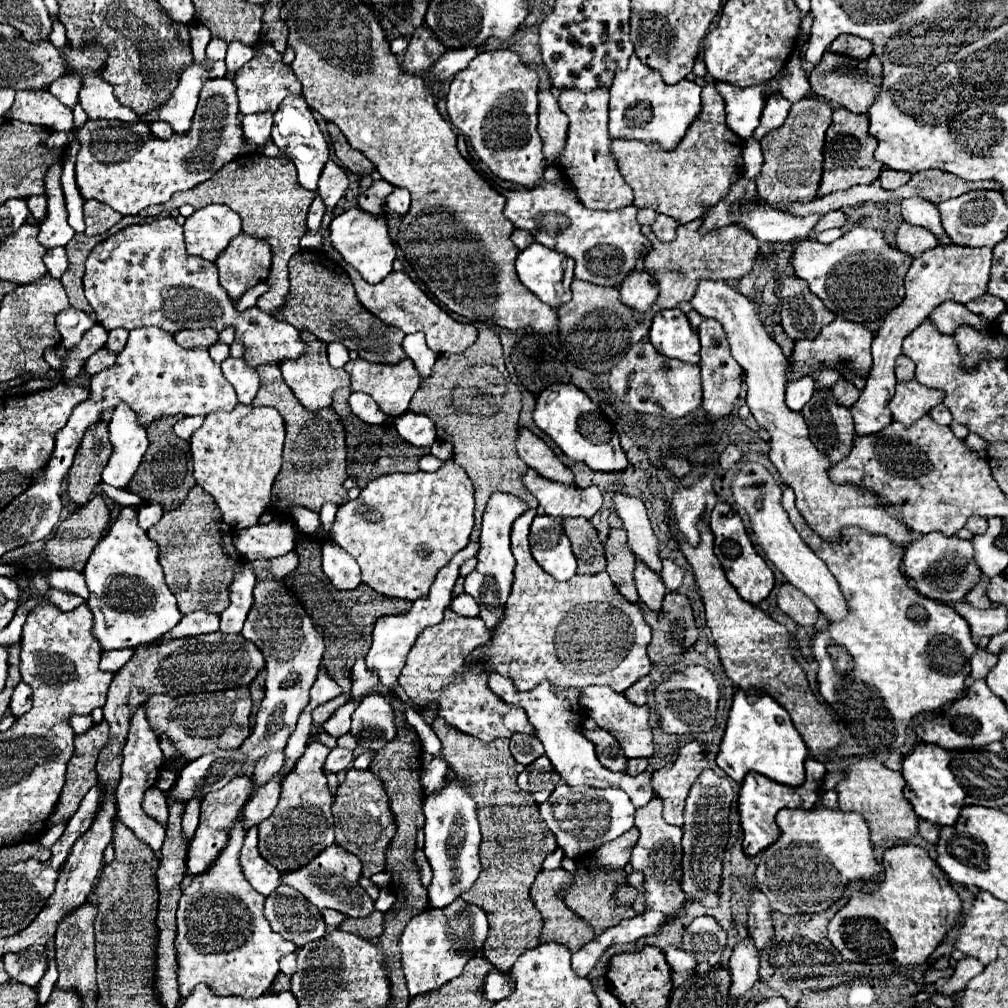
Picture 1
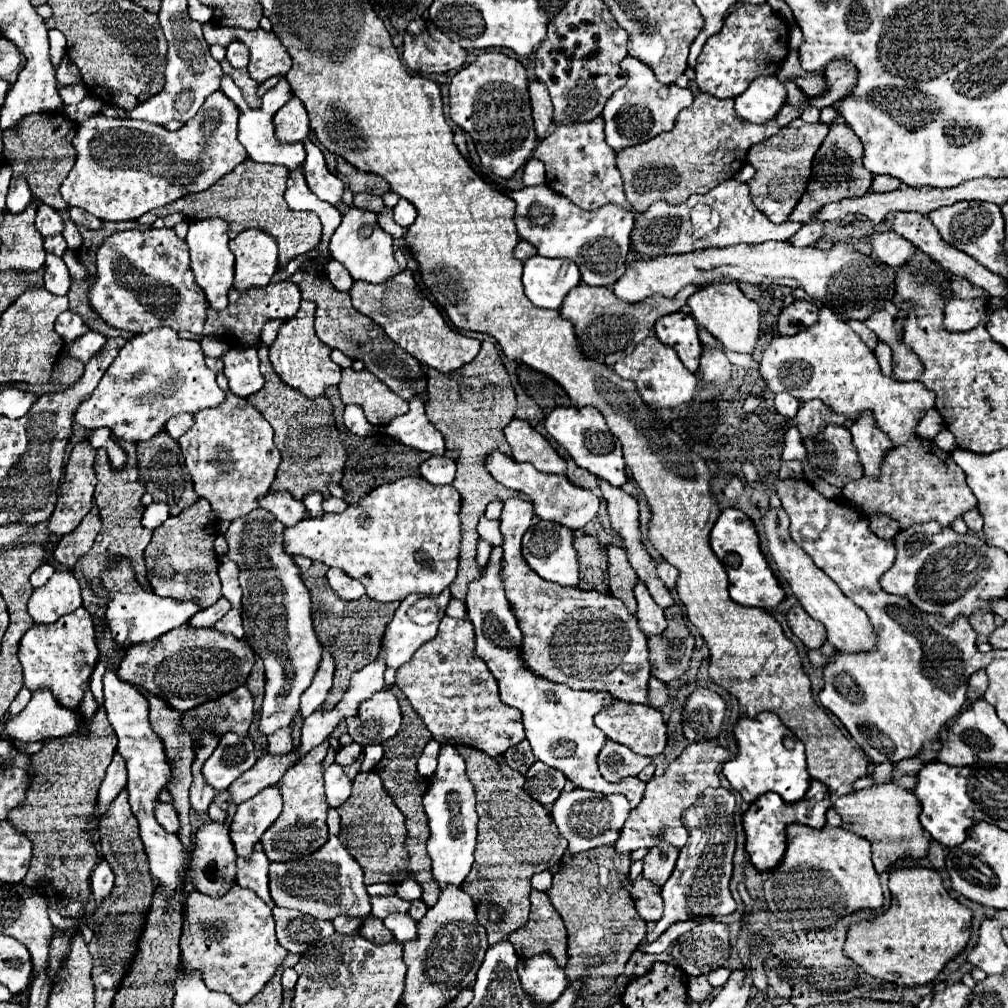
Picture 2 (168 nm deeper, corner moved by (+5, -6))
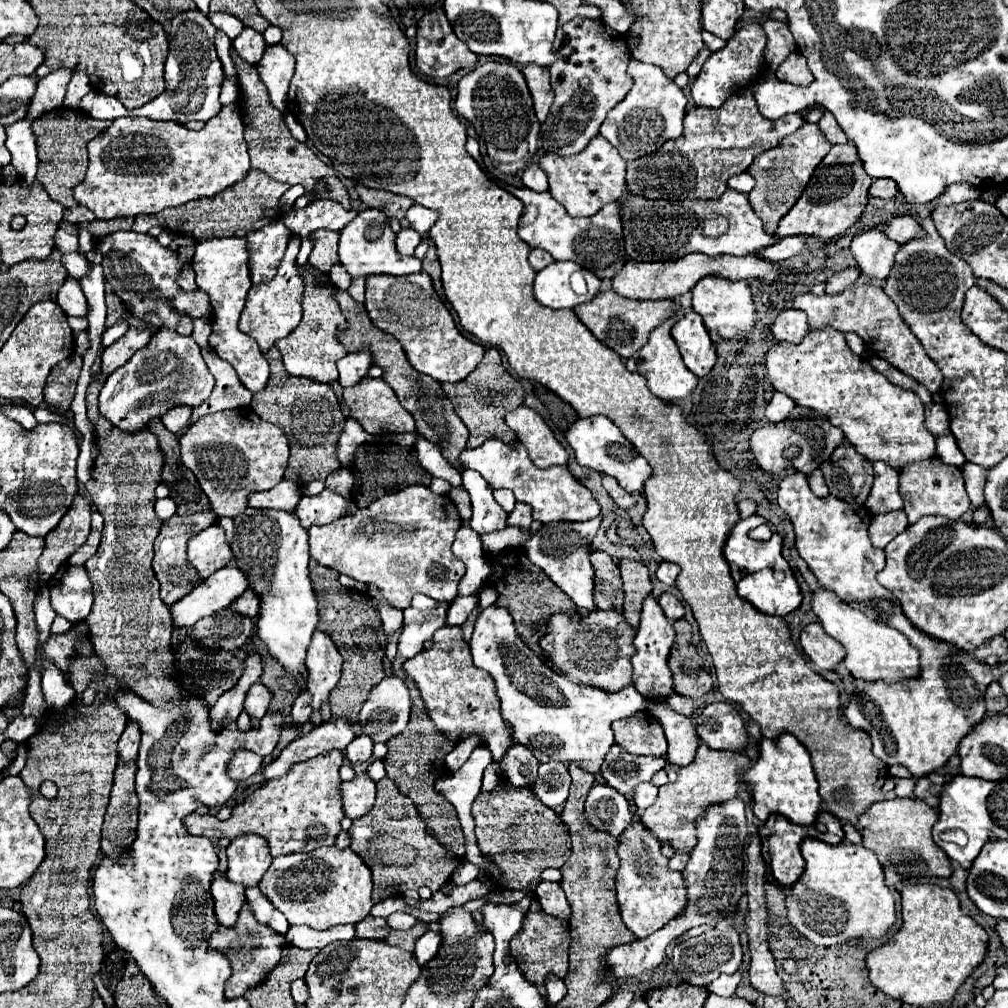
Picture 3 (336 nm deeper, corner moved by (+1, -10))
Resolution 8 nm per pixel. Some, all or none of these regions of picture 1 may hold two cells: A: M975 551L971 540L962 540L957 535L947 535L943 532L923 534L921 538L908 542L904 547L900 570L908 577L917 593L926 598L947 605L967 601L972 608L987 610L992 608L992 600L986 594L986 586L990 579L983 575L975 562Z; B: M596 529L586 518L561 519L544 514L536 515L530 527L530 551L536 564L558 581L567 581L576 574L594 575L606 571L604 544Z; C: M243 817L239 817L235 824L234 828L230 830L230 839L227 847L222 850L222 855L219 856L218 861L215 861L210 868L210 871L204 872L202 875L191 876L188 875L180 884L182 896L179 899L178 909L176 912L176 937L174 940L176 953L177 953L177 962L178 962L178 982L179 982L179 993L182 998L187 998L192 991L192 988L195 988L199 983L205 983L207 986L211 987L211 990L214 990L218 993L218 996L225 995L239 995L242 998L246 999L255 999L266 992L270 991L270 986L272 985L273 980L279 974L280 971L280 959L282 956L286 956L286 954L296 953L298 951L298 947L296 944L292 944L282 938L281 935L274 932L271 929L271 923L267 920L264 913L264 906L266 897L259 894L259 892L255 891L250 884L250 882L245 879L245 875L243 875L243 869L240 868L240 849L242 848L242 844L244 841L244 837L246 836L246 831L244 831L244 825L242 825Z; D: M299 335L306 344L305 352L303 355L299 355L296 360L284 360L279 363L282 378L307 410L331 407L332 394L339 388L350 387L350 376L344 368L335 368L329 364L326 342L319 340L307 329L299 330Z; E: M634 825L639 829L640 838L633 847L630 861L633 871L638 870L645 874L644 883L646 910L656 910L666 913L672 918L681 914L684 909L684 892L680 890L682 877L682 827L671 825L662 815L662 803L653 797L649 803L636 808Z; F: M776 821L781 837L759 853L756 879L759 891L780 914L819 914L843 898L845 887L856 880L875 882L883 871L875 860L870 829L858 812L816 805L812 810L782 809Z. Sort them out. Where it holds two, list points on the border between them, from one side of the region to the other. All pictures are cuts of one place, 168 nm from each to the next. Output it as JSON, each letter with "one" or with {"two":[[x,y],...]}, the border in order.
{"A":{"two":[[983,575],[966,595],[966,600]]},"B":{"two":[[564,519],[561,524],[570,541],[571,550],[577,565],[576,573]]},"C":"one","D":"one","E":"one","F":"one"}

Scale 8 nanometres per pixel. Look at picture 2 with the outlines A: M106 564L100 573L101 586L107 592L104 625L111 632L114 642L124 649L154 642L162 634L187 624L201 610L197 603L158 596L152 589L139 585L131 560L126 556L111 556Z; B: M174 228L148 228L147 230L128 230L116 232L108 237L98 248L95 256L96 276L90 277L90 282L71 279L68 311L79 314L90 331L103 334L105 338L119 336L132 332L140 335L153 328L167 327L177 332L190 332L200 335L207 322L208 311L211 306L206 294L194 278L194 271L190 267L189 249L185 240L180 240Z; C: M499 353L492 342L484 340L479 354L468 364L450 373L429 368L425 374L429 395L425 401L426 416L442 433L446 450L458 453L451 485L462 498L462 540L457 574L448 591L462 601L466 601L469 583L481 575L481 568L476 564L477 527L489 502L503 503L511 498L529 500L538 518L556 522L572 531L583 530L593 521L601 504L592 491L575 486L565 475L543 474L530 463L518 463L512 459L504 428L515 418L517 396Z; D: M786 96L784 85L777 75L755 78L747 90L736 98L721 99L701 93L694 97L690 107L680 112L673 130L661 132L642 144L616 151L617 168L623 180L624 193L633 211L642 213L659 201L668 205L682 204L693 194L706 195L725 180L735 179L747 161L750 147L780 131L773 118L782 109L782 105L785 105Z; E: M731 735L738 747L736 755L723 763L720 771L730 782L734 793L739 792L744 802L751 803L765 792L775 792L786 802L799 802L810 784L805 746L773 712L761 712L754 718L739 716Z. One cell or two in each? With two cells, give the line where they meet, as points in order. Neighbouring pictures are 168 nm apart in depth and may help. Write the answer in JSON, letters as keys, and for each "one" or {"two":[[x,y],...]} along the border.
{"A":"one","B":{"two":[[90,288],[87,292],[89,306],[108,325],[125,332]]},"C":{"two":[[509,456],[494,450],[485,458],[485,468],[507,487],[520,491],[526,499]]},"D":{"two":[[733,98],[733,110],[740,120],[751,123],[763,123],[773,119]]},"E":"one"}

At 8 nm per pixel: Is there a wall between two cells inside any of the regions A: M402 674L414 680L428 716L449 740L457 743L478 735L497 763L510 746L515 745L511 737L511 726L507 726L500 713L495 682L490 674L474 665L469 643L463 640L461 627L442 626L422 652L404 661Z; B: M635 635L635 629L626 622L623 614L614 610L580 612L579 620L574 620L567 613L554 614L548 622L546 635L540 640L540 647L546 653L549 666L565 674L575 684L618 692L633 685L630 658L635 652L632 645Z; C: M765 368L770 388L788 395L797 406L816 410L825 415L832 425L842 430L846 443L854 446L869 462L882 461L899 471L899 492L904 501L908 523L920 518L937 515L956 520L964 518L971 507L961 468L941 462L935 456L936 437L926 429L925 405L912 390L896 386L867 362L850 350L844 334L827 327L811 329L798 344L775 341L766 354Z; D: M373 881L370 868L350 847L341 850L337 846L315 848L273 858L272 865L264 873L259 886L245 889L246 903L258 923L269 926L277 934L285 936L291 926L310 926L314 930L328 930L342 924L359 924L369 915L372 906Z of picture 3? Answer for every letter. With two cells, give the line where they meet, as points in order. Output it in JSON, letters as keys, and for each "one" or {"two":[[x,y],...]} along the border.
{"A":"one","B":"one","C":{"two":[[934,456],[908,463],[899,471]]},"D":{"two":[[259,886],[259,891],[291,924]]}}

